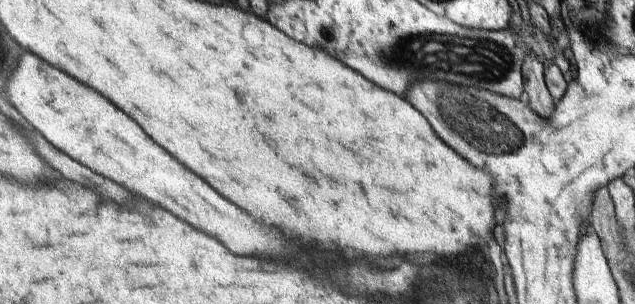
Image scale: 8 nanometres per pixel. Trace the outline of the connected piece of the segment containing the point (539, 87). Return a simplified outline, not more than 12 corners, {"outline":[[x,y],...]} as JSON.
{"outline":[[528,55],[521,66],[530,108],[548,118],[555,102],[545,65]]}

